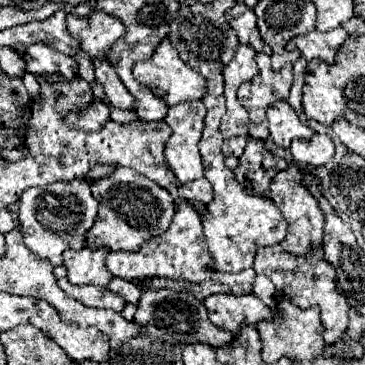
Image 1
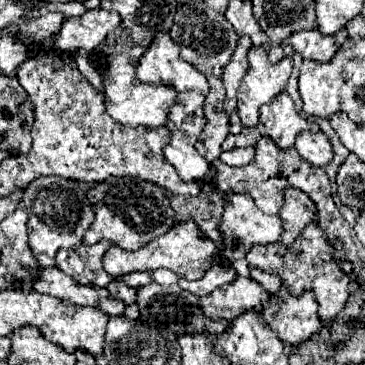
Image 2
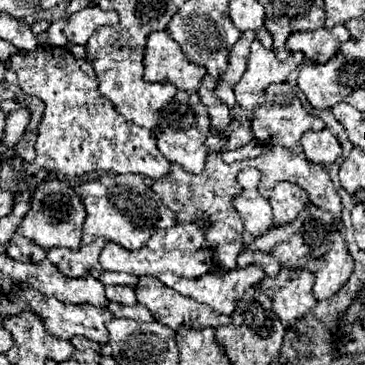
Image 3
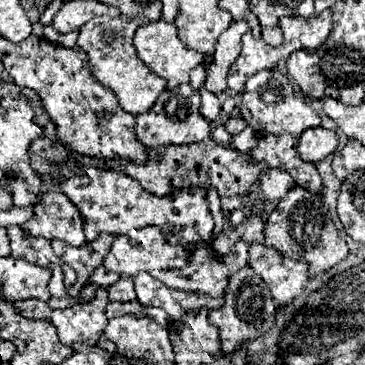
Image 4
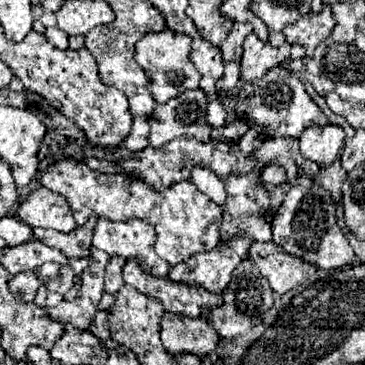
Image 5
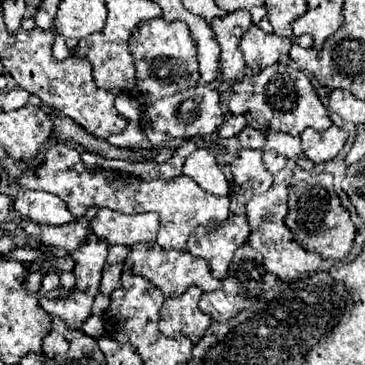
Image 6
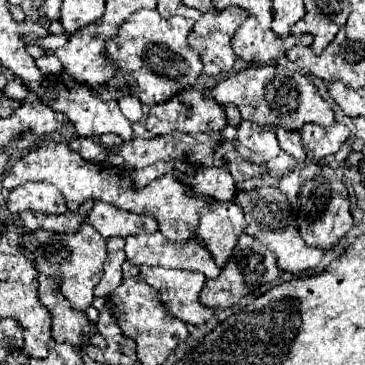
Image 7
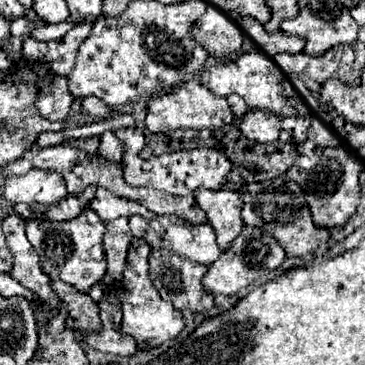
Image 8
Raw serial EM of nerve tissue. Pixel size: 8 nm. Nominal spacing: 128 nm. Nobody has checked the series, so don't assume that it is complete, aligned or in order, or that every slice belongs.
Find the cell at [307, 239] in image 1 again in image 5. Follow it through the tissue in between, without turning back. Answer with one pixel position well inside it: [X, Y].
[275, 176]

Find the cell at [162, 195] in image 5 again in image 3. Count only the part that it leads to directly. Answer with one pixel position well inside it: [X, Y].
[122, 210]

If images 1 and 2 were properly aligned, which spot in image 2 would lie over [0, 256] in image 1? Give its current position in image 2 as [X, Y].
[0, 256]

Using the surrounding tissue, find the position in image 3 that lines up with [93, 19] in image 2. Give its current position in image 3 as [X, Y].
[91, 19]

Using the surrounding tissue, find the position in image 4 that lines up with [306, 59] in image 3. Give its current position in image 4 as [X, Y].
[296, 53]

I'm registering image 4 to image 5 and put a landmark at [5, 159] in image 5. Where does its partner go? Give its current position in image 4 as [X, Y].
[14, 165]

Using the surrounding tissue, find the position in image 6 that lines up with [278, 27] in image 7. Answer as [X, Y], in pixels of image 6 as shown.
[280, 25]

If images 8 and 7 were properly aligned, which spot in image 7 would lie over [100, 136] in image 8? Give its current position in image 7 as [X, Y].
[95, 141]

